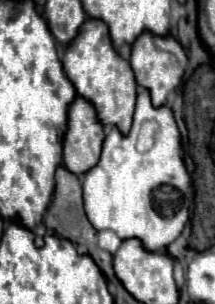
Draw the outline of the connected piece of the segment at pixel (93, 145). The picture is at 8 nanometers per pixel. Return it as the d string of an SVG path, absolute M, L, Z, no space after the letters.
M76 96L68 108L62 152L64 166L74 174L86 172L94 162L98 162L104 136L104 126L96 116L94 106L86 98Z

